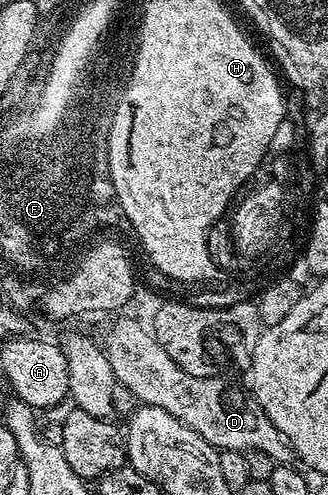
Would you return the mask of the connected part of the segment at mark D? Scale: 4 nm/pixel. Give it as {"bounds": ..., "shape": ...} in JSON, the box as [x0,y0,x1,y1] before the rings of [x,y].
{"bounds":[101,317,296,465],"shape":[[[119,317],[108,327],[107,338],[102,339],[101,345],[116,382],[129,387],[136,402],[161,407],[220,451],[261,451],[280,465],[289,465],[296,460],[291,444],[280,435],[277,427],[273,427],[255,397],[242,397],[233,386],[226,385],[219,375],[189,375],[189,371],[177,367],[177,363],[173,363],[173,359],[165,355],[165,347],[161,347],[148,326],[146,329],[141,322],[134,321],[131,317]]]}

